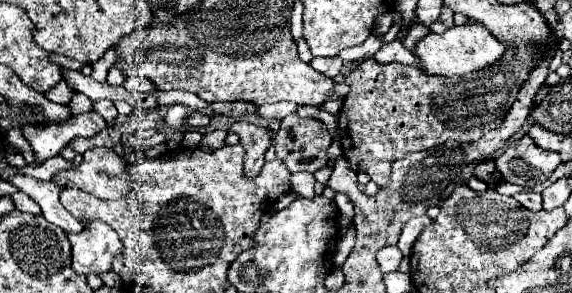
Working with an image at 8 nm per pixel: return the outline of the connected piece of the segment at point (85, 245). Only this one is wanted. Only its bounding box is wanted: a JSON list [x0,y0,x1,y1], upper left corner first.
[68,220,122,274]

